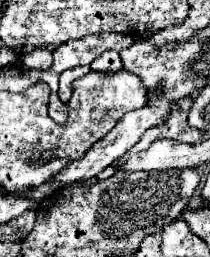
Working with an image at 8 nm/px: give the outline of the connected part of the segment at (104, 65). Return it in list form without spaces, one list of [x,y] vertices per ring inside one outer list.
[[[106,50],[104,54],[100,54],[100,58],[96,58],[90,64],[91,70],[98,70],[98,72],[112,72],[112,70],[120,70],[122,68],[122,60],[114,50]]]

